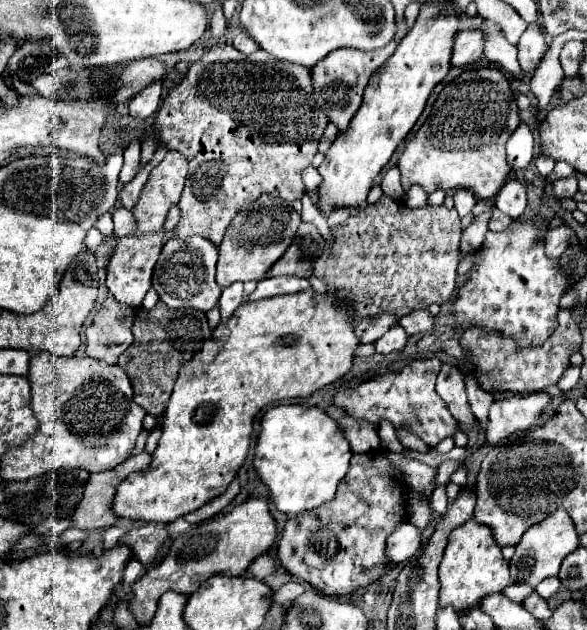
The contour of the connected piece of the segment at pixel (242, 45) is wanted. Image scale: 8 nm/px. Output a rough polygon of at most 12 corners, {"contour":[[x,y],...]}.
{"contour":[[243,31],[235,37],[233,46],[246,54],[260,46]]}

